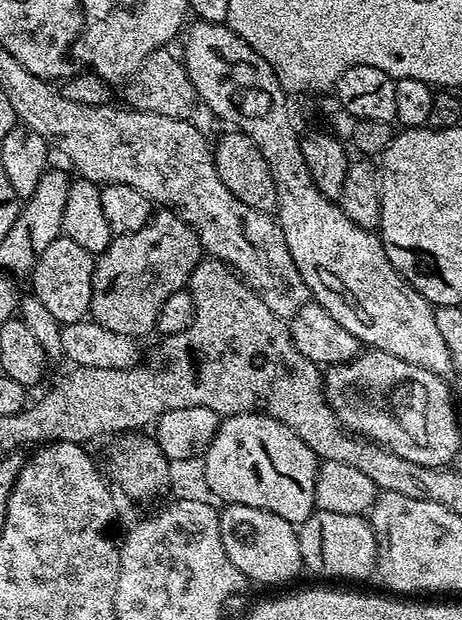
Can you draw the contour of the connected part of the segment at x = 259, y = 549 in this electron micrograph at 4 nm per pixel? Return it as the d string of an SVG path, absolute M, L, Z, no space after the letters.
M230 504L219 509L220 529L222 530L222 546L226 546L226 554L234 566L249 581L257 580L260 584L284 584L302 572L300 563L300 547L296 537L297 529L286 518L273 512L267 512L254 506Z

